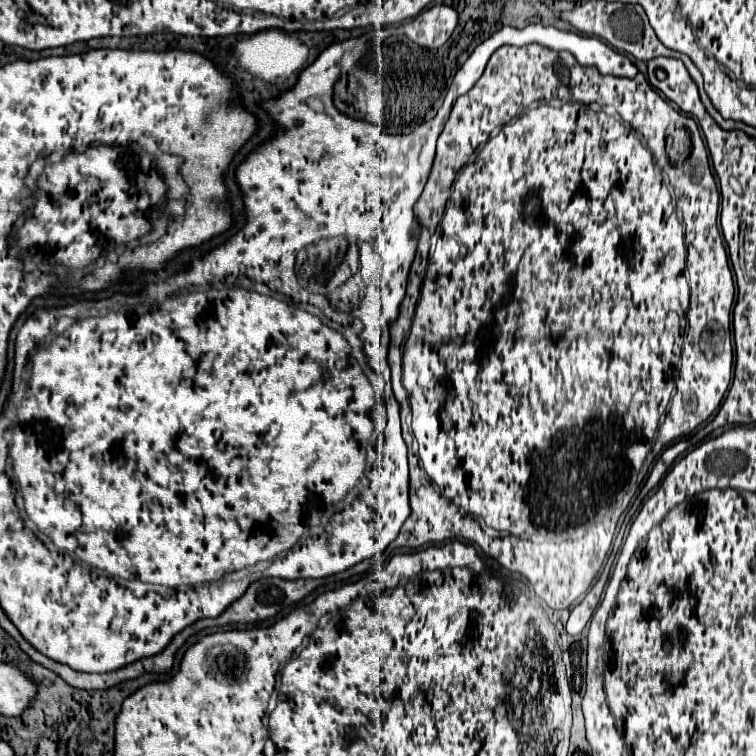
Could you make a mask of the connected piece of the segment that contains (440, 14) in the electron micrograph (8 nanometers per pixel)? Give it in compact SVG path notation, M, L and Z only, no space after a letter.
M435 4L423 10L417 18L403 24L403 32L415 44L429 50L443 46L457 26L457 10L445 4Z

